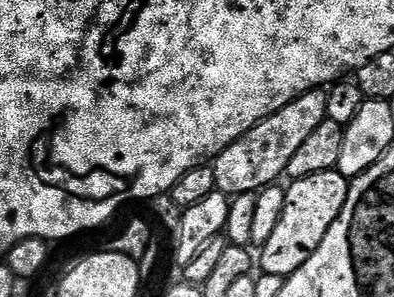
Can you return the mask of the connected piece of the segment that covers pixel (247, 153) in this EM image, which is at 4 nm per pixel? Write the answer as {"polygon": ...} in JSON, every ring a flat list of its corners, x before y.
{"polygon":[[319,89,309,91,296,101,284,105,274,115,260,121,248,133,244,133,232,145,228,145,212,161,216,173,216,188,231,197,253,196,264,187,277,184,288,169,288,161,304,145,305,139,311,135,326,118,326,91]]}

